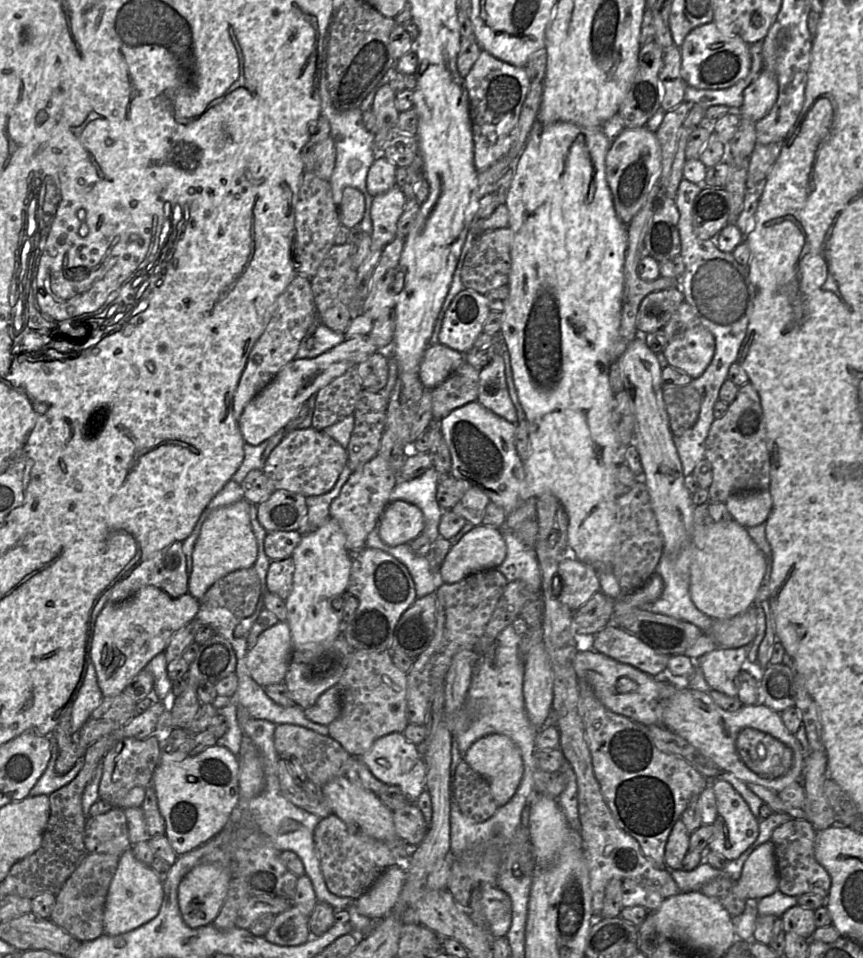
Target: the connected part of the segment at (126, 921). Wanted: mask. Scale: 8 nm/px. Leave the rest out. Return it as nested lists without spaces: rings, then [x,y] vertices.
[[[132,848],[126,850],[120,856],[107,894],[103,918],[104,934],[118,936],[149,922],[158,915],[163,896],[163,882],[160,881],[151,866],[137,860]]]

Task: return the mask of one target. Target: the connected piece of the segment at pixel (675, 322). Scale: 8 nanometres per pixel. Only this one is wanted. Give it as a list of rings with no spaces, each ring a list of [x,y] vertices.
[[[682,302],[663,328],[666,336],[666,346],[662,353],[669,365],[687,373],[692,379],[699,378],[712,361],[715,352],[715,338],[701,323],[692,307]]]

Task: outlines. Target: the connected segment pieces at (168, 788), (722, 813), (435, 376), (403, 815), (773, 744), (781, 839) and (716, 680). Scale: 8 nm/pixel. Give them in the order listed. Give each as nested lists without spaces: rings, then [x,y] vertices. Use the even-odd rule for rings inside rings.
[[[220,744],[207,747],[182,761],[163,761],[154,770],[152,783],[158,809],[165,820],[165,836],[175,853],[186,854],[215,837],[239,802],[238,757]]]
[[[715,778],[710,784],[716,797],[717,817],[713,823],[714,830],[712,839],[708,844],[708,851],[716,852],[724,856],[727,861],[732,861],[755,842],[759,835],[759,822],[747,802],[730,783]]]
[[[428,346],[420,364],[419,377],[424,388],[433,390],[465,362],[465,354],[447,346]]]
[[[407,804],[394,810],[393,822],[397,836],[412,848],[423,841],[429,828],[416,804]]]
[[[744,728],[736,738],[736,748],[743,762],[762,778],[774,779],[791,767],[791,748],[763,731]]]
[[[792,819],[777,827],[770,841],[774,846],[774,854],[778,873],[778,890],[789,896],[812,894],[827,899],[831,878],[827,871],[815,858],[816,830],[812,824],[803,819]]]
[[[750,644],[732,649],[716,648],[694,661],[703,671],[712,690],[737,696],[738,689],[734,685],[734,678],[742,668],[746,668],[750,648]]]

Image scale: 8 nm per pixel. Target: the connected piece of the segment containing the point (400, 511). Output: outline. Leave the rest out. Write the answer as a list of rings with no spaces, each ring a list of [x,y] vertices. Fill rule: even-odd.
[[[396,500],[388,503],[378,523],[379,536],[388,546],[409,544],[424,531],[424,516],[415,505]]]

